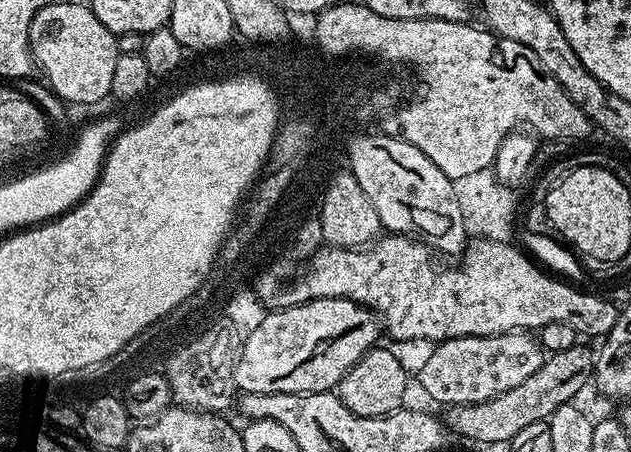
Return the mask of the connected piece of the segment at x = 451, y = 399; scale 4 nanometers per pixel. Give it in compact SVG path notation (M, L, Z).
M527 331L493 336L459 336L439 341L420 368L420 388L439 406L466 406L486 402L530 378L546 358L539 343Z

